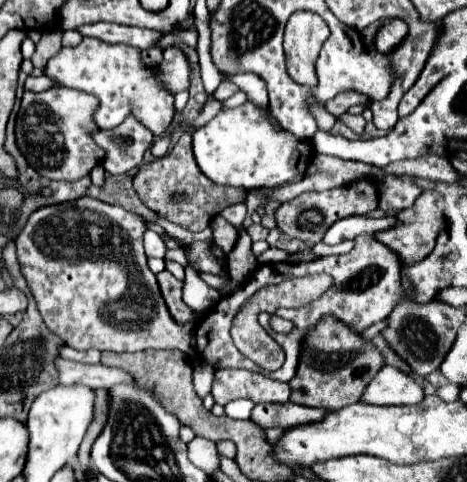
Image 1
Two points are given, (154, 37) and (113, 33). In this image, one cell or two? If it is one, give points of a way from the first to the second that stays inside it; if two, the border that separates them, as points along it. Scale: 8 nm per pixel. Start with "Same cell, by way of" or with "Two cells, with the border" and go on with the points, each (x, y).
Same cell, by way of (137, 36)

